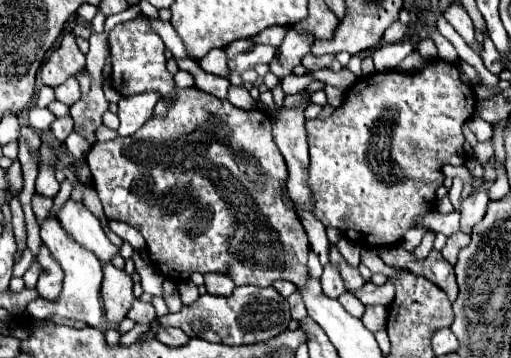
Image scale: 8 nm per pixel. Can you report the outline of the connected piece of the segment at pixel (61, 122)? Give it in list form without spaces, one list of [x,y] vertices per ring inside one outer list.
[[[66,115],[66,117],[58,117],[52,125],[50,125],[50,129],[52,129],[52,133],[54,133],[54,137],[58,139],[58,141],[66,141],[66,137],[72,133],[72,129],[74,129],[74,119],[70,117],[70,115]]]

